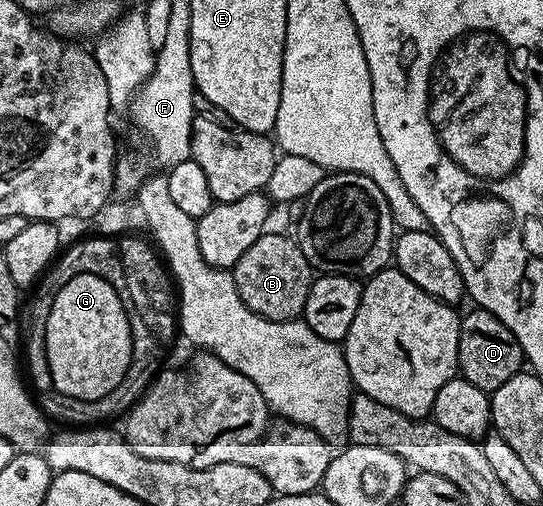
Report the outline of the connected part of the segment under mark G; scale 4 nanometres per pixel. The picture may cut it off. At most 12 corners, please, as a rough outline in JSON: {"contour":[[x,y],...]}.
{"contour":[[104,278],[54,296],[46,358],[54,389],[111,393],[132,359],[123,298]]}

